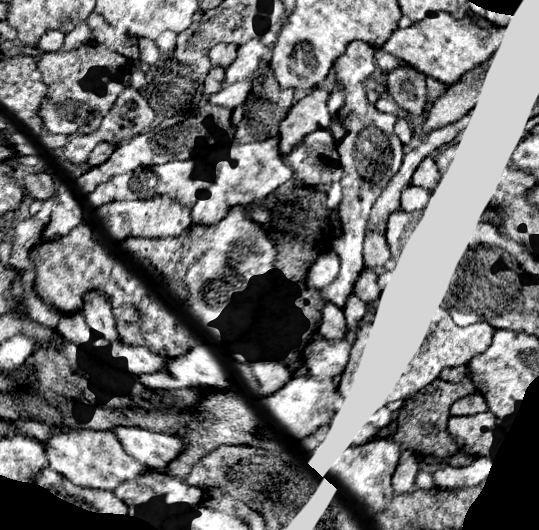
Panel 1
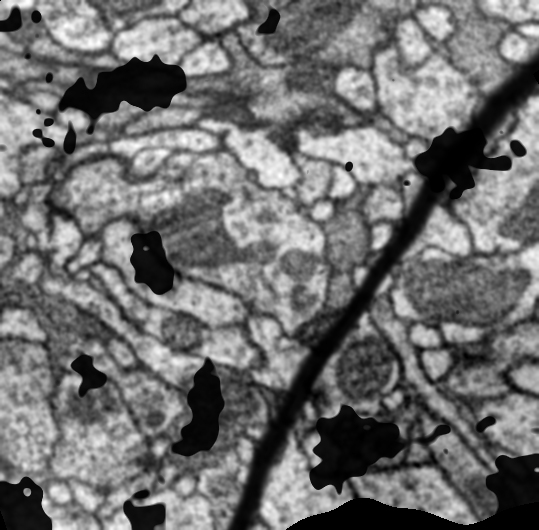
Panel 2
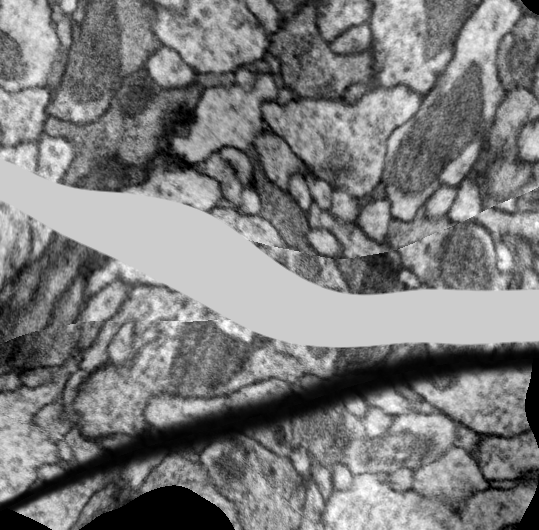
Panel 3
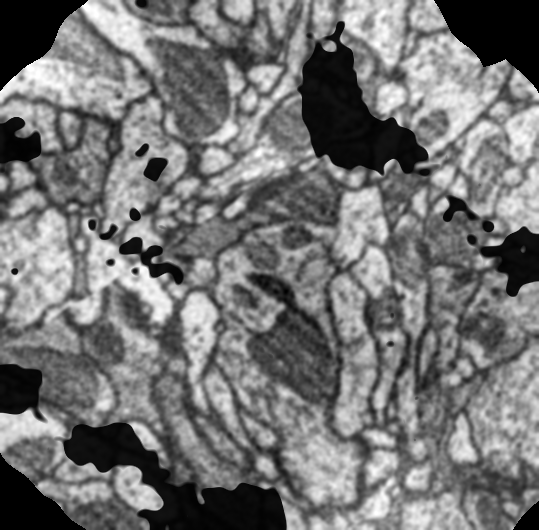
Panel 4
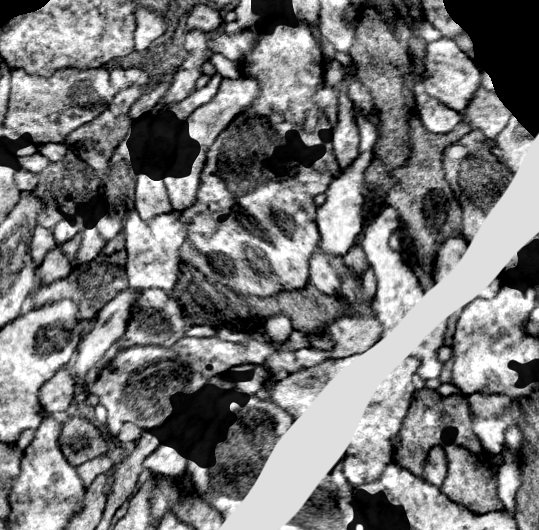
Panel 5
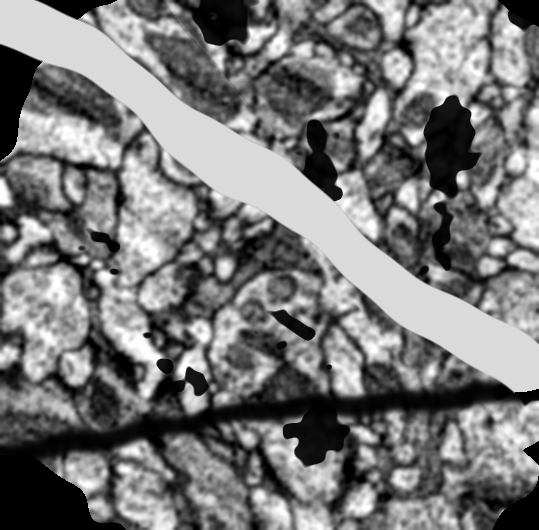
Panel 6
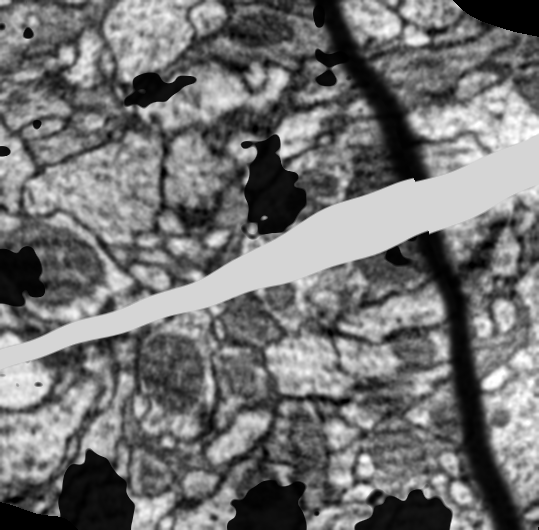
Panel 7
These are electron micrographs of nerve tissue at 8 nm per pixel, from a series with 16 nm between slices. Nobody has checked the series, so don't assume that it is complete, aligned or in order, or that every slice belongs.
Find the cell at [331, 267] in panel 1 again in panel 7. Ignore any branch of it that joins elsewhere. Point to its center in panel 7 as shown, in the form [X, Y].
[217, 237]

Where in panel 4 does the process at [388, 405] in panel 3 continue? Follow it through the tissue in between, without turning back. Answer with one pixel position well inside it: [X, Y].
[439, 181]

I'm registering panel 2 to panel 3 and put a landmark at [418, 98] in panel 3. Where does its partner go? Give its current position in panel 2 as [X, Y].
[471, 250]

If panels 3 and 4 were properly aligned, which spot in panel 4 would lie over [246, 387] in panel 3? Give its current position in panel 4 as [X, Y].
[332, 319]

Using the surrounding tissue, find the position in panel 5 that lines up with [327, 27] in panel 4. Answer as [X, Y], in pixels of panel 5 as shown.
[93, 488]

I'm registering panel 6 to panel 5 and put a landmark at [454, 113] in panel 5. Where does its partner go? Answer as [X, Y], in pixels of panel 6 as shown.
[120, 456]

